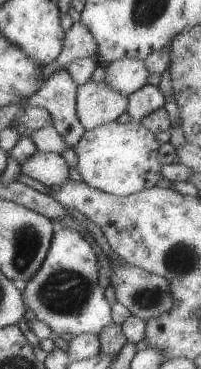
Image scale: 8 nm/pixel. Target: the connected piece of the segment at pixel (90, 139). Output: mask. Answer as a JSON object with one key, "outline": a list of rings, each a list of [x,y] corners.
{"outline":[[[135,119],[127,123],[112,121],[96,128],[84,130],[72,147],[77,157],[77,171],[88,186],[116,196],[128,196],[155,186],[160,178],[158,171],[159,143],[154,135]]]}

